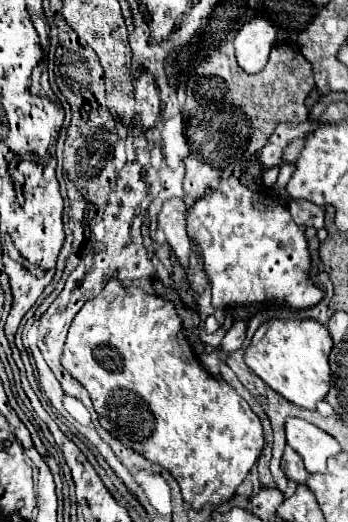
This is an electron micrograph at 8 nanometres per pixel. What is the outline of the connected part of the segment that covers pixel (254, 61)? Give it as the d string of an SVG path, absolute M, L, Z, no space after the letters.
M253 18L235 36L235 52L237 62L247 74L261 72L269 60L269 52L275 44L275 28L263 20Z

